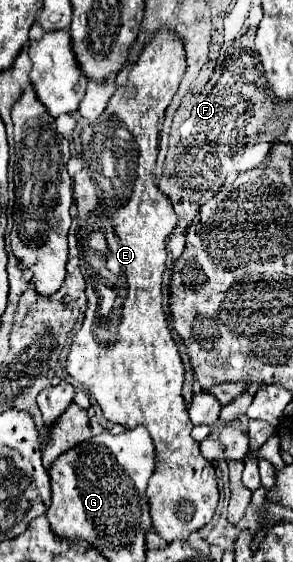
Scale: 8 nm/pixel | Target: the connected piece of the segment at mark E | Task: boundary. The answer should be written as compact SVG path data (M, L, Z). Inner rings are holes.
M160 30L150 42L148 48L142 50L138 62L132 66L132 70L128 72L128 78L122 86L116 88L114 96L110 98L106 110L102 112L102 116L98 120L94 120L88 130L82 132L80 140L82 140L82 152L84 152L84 160L86 166L80 174L74 176L76 182L76 208L78 208L78 228L76 228L76 238L78 238L78 248L80 248L80 268L84 272L86 278L86 296L88 296L88 310L84 314L84 324L82 328L76 332L74 342L70 346L70 354L66 360L66 372L78 380L82 384L82 388L86 388L90 392L90 396L96 398L96 402L100 404L104 416L110 422L118 422L124 428L136 428L136 426L144 426L156 446L156 470L148 482L148 500L150 500L150 516L152 516L152 528L156 534L160 534L168 544L172 540L186 540L192 532L198 532L204 524L208 524L216 512L218 506L218 486L216 486L216 474L214 474L214 466L200 454L198 442L190 436L192 430L192 422L188 418L186 412L186 404L182 398L182 382L184 382L184 364L180 358L180 350L172 338L172 332L168 328L168 316L164 312L164 304L162 304L162 274L164 274L164 266L166 266L166 238L168 234L174 230L176 226L176 214L174 208L170 204L170 200L156 188L154 184L154 166L156 166L156 156L158 156L158 134L164 122L164 110L168 108L168 104L172 102L172 96L178 90L178 84L184 76L184 68L186 68L186 56L184 56L184 46L182 40L178 36L174 36L172 32ZM126 130L132 136L132 142L126 142ZM90 216L104 216L112 220L112 226L100 226L100 224L90 224Z

